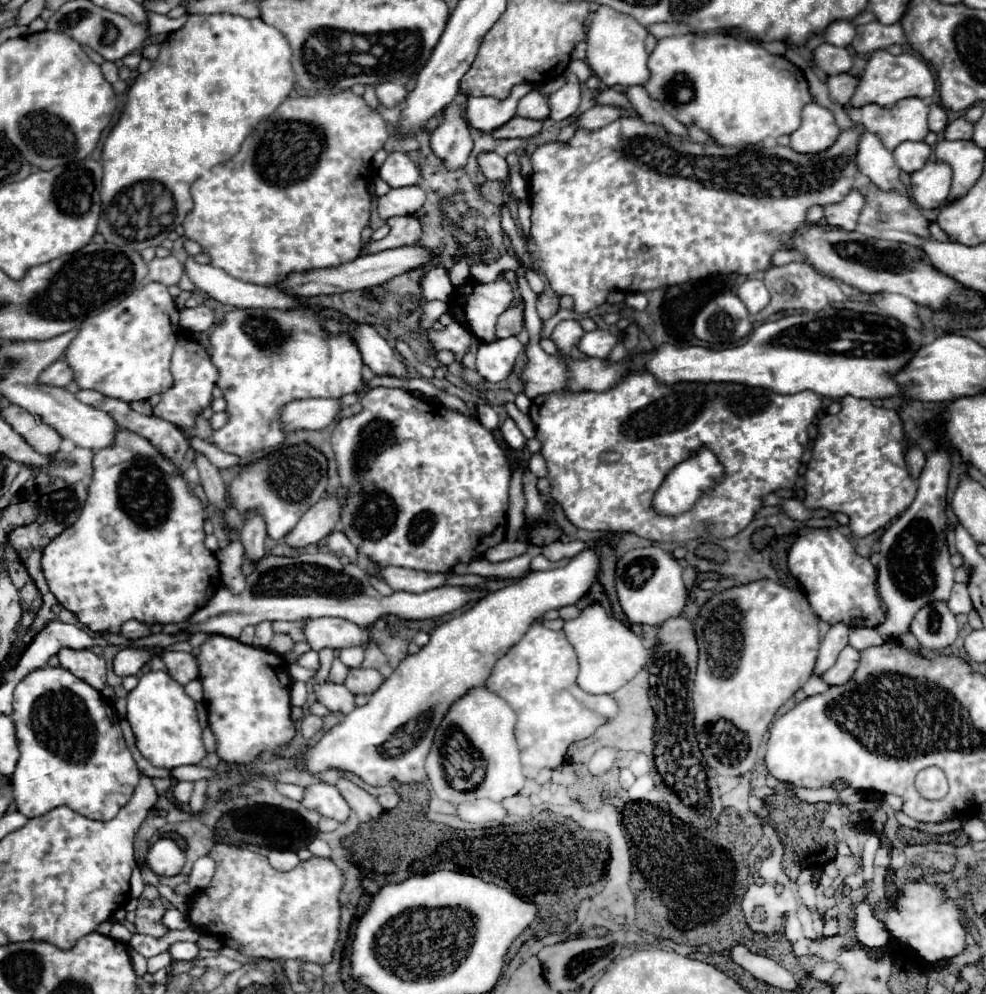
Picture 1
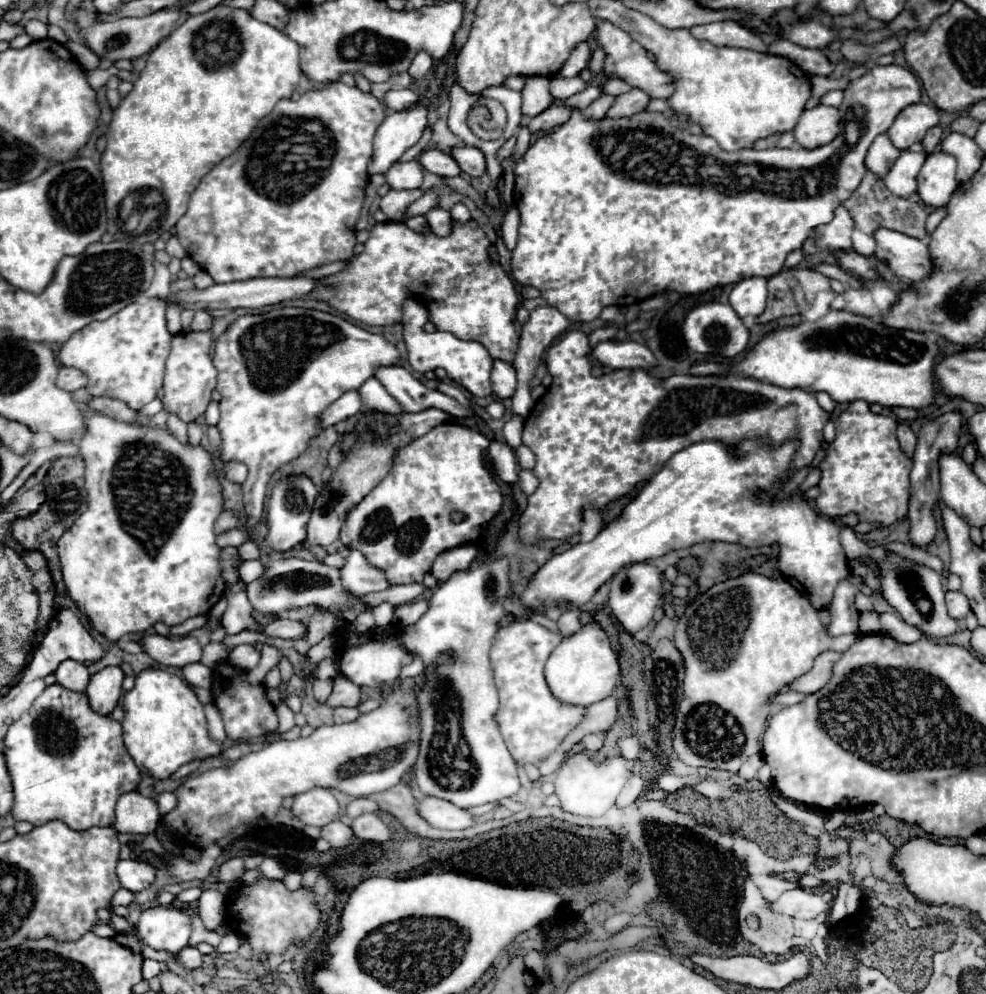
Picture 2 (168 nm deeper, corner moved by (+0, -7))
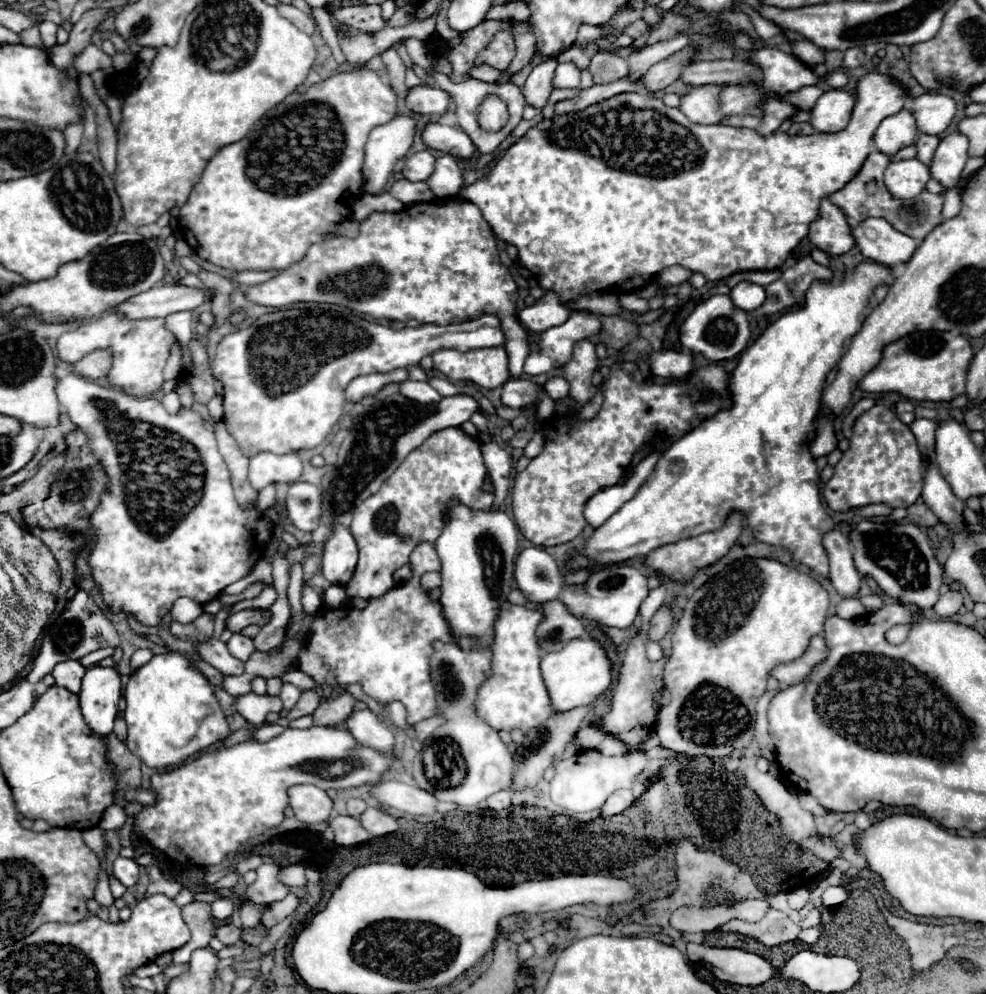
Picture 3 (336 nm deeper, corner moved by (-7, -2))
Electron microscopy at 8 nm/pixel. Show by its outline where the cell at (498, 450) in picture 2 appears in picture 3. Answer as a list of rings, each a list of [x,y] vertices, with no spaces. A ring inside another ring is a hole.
[[[482,441],[480,453],[484,457],[484,465],[492,477],[492,483],[494,483],[494,495],[496,495],[494,505],[500,507],[506,499],[506,493],[508,493],[508,475],[510,475],[512,465],[514,465],[512,457],[496,441]]]

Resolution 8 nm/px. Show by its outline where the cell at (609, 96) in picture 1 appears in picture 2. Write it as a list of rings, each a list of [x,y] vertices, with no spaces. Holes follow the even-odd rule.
[[[589,86],[589,88],[585,88],[583,92],[579,92],[579,94],[571,96],[571,98],[567,98],[565,102],[567,102],[569,106],[577,108],[577,110],[585,110],[585,108],[591,106],[599,96],[601,96],[601,90],[595,88],[595,86]]]

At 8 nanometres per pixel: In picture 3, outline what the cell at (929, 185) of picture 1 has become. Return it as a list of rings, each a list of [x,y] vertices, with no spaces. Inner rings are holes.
[[[958,131],[948,133],[946,137],[940,139],[940,145],[934,153],[930,175],[938,179],[944,185],[944,189],[958,187],[966,159],[968,159],[968,139]]]

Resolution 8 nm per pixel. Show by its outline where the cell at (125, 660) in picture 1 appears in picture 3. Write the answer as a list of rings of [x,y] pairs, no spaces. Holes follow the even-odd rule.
[[[90,667],[82,679],[78,695],[80,713],[90,733],[96,737],[108,737],[118,713],[120,699],[120,675],[112,667]]]

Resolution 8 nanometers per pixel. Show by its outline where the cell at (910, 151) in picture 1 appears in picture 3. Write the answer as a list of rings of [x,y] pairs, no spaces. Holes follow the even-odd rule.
[[[918,159],[892,161],[884,171],[886,189],[896,199],[914,199],[926,187],[928,179],[928,167]]]

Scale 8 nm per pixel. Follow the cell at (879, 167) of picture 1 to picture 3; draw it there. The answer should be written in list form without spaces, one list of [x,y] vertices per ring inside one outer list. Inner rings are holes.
[[[902,109],[900,113],[886,117],[878,125],[874,133],[874,145],[878,151],[886,155],[894,155],[898,149],[914,145],[916,137],[918,137],[916,121],[908,109]]]

